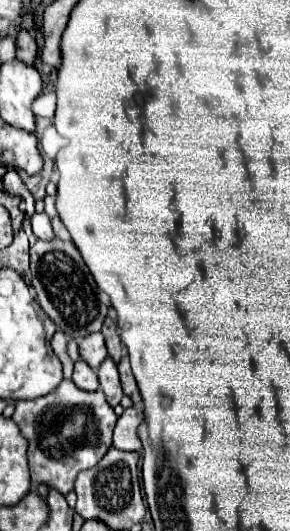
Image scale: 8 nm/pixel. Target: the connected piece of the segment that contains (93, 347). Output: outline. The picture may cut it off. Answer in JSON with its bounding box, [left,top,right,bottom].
[80,333,106,371]

